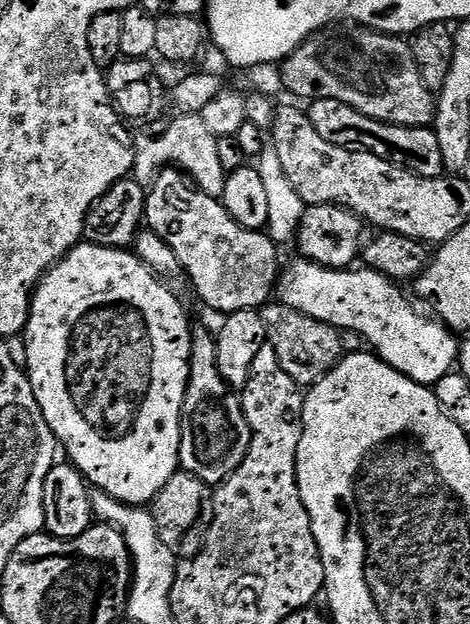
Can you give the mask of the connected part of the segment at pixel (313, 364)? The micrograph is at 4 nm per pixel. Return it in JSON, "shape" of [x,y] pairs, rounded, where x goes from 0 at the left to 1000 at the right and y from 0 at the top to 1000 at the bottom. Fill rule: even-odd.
{"shape":[[[570,484],[555,495],[560,535],[566,550],[577,550],[585,563],[585,577],[594,582],[591,595],[609,607],[628,611],[638,619],[660,619],[685,603],[696,601],[732,569],[723,527],[691,516],[674,516],[632,497],[591,484]]]}

